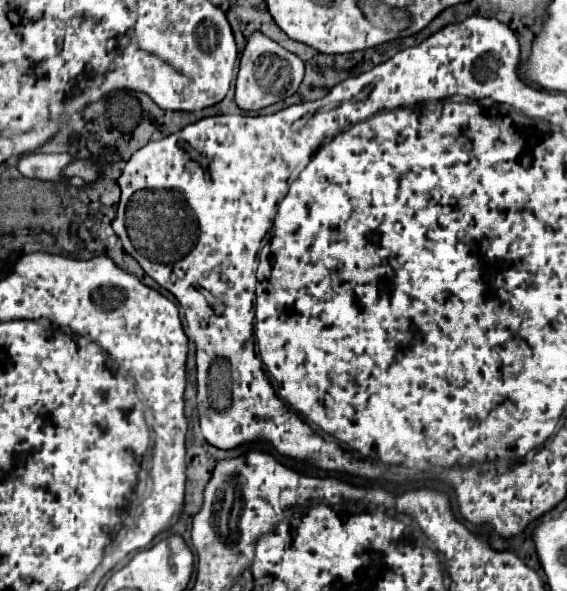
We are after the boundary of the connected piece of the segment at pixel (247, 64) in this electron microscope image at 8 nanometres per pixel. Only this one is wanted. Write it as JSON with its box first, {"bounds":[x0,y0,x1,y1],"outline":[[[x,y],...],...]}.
{"bounds":[235,33,305,111],"outline":[[[253,33],[247,41],[247,47],[243,51],[239,73],[237,73],[237,89],[235,89],[235,101],[243,111],[259,111],[263,107],[269,107],[277,101],[283,101],[297,93],[305,73],[305,63],[283,49],[281,45],[273,43],[263,33]]]}

